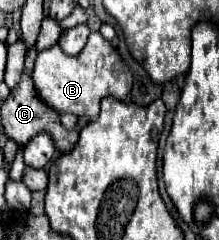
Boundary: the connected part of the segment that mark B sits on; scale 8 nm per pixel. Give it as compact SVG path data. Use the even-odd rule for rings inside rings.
M91 31L89 39L79 55L67 55L59 45L53 45L45 51L37 53L35 69L33 69L35 89L39 97L59 113L73 113L73 115L87 115L95 119L99 115L99 103L105 95L113 95L117 99L125 99L131 91L133 77L129 67L123 63L117 49L103 39L99 31Z

